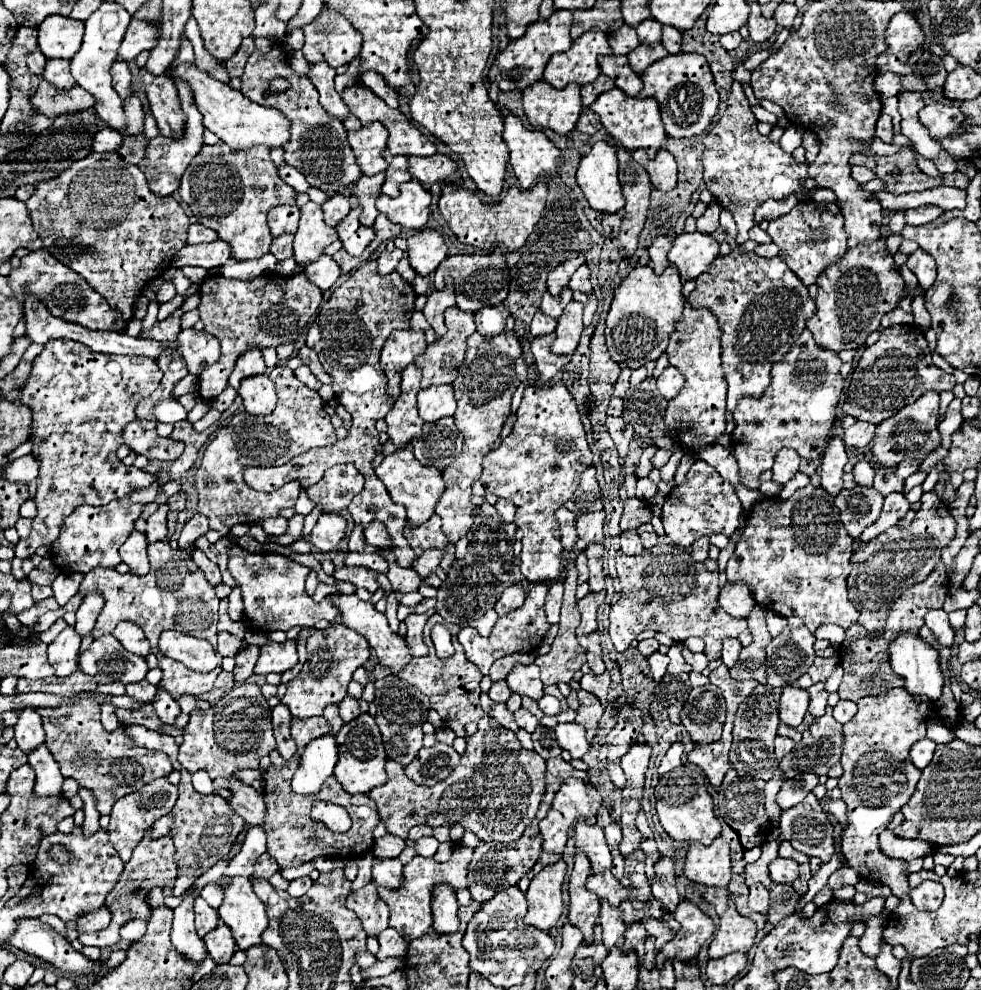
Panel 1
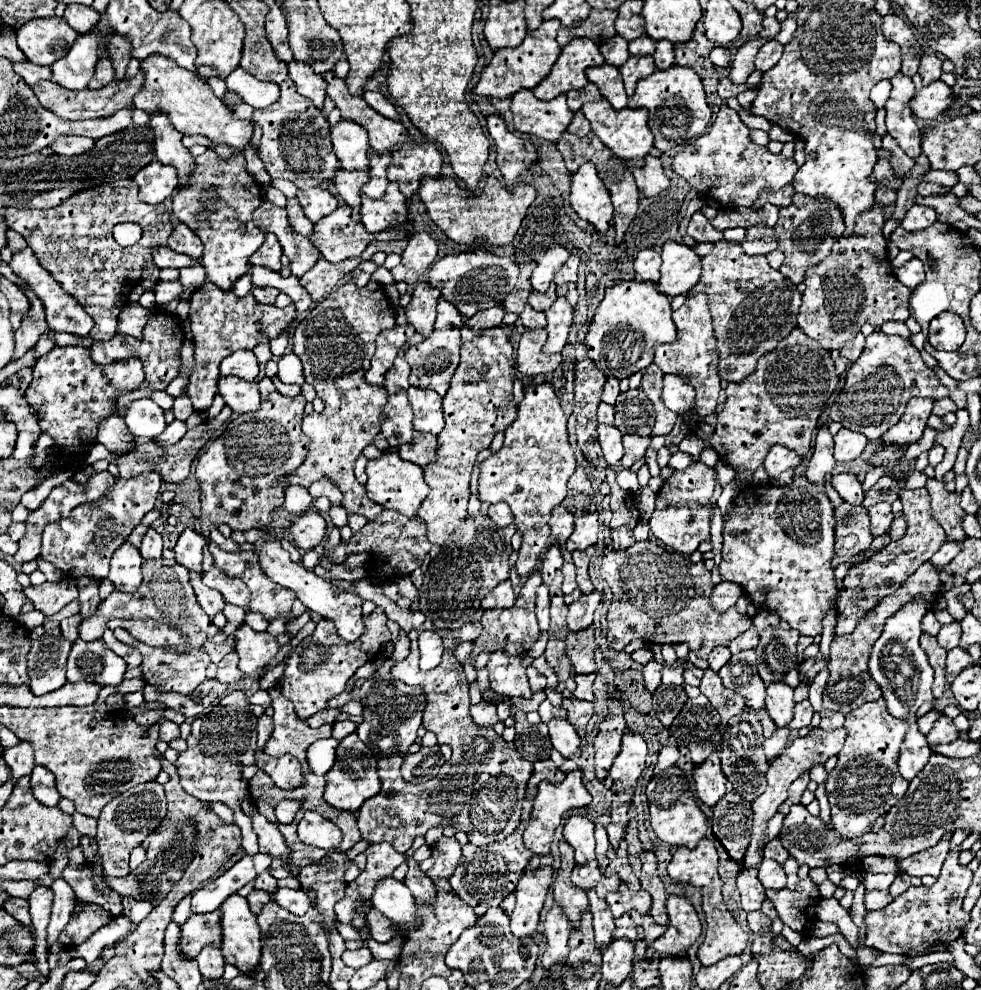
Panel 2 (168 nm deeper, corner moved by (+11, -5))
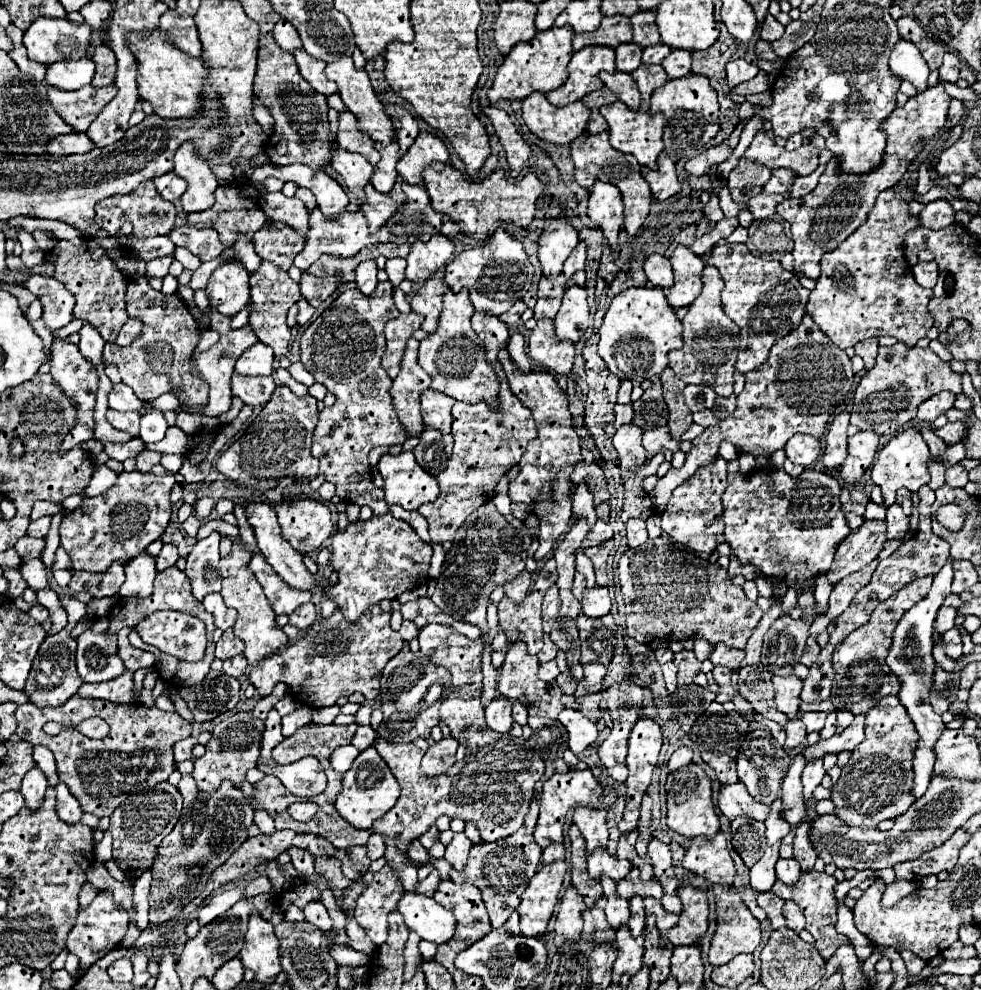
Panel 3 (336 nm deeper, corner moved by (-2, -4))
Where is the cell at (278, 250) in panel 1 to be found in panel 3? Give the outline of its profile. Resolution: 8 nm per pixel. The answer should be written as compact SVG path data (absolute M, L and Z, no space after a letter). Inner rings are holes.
M265 225L253 237L253 245L255 245L255 253L263 261L277 265L281 271L289 271L295 255L303 249L305 239L301 239L291 227Z

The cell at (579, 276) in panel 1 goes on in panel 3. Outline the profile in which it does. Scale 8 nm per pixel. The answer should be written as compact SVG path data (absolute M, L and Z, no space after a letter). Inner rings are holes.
M579 243L575 249L573 249L573 253L569 255L569 259L565 261L565 267L563 267L563 275L569 279L575 271L579 271L579 269L585 269L585 243Z

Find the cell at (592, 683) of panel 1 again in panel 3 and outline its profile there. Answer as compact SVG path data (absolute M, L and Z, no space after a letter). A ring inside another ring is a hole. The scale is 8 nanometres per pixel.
M589 663L583 667L585 669L585 677L579 681L575 697L583 697L589 693L599 693L601 685L603 685L603 677L607 673L607 667L601 663Z

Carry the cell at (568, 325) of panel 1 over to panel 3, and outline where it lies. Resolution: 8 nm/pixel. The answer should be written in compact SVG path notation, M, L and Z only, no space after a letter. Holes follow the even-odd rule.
M569 287L563 297L563 305L555 317L555 335L559 341L569 339L577 343L589 327L587 291L583 287Z

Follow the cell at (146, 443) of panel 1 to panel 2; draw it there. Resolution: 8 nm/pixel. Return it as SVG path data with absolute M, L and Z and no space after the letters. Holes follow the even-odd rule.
M120 414L108 416L108 420L100 422L100 430L96 440L104 444L108 450L132 450L134 448L134 436L128 432L128 426L124 424L124 418Z

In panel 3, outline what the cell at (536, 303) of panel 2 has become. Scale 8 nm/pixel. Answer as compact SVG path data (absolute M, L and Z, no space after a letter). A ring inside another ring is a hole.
M563 273L554 279L541 277L541 281L539 281L539 297L557 297L557 299L561 299L563 293L565 293L565 282L566 279Z

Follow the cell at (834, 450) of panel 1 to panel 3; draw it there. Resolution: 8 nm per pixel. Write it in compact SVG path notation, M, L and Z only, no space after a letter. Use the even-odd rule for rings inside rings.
M849 411L839 413L833 423L829 425L827 437L825 437L825 451L823 451L823 465L829 471L835 471L843 465L847 457L847 425L849 425Z

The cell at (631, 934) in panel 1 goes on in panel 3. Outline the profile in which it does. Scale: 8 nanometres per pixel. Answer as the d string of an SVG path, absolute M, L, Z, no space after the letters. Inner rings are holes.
M641 897L631 899L631 919L629 919L627 927L631 929L633 937L639 937L645 929L645 909L643 909L643 899Z

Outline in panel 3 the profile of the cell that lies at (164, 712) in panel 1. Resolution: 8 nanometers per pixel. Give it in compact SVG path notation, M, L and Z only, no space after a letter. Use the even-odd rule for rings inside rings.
M187 737L187 739L181 739L181 741L177 741L175 745L173 745L173 753L175 753L175 761L177 763L181 763L181 761L185 761L185 759L193 759L193 755L191 755L191 749L193 749L193 745L197 743L197 737Z

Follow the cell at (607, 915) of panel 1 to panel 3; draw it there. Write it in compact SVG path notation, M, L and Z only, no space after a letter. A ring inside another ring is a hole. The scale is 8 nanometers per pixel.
M607 877L599 879L603 885L603 895L607 899L607 921L613 929L619 929L621 925L625 925L629 921L629 901L621 899L615 891L615 883Z

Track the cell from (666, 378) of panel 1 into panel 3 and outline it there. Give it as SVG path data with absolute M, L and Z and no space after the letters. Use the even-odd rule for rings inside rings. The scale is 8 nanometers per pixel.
M687 385L685 391L685 403L687 407L691 407L691 411L699 411L699 409L711 409L713 401L715 401L715 391L711 387L705 385Z

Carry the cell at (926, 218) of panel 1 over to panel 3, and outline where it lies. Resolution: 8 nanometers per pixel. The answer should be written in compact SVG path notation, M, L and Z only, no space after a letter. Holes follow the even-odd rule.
M937 199L937 201L931 201L925 205L925 209L919 215L919 221L923 227L937 231L937 229L943 229L955 221L955 211L949 201Z

